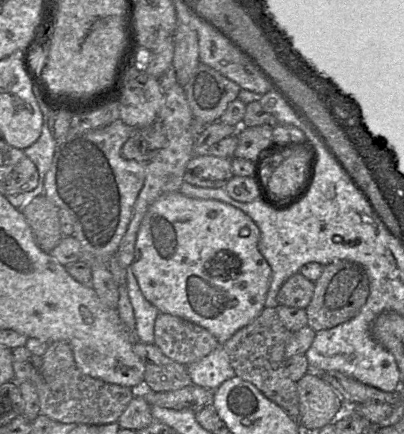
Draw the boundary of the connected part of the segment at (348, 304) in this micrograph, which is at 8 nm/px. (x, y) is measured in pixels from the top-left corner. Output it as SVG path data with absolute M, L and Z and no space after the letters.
M347 260L336 261L324 266L320 278L314 284L314 294L306 308L306 313L308 326L316 333L353 319L366 303L370 292L365 268L356 262Z

